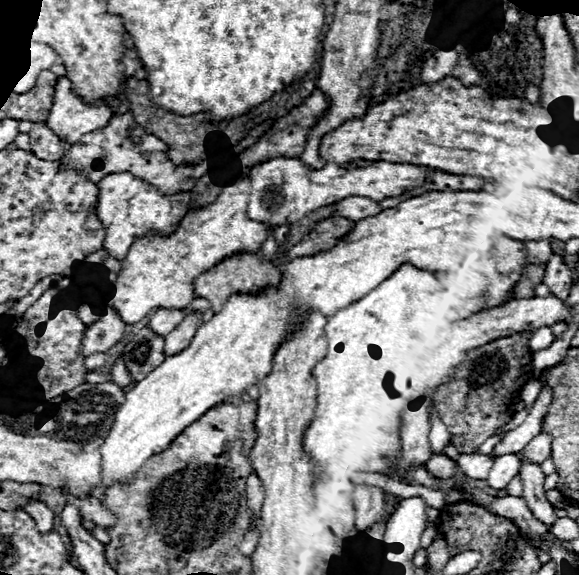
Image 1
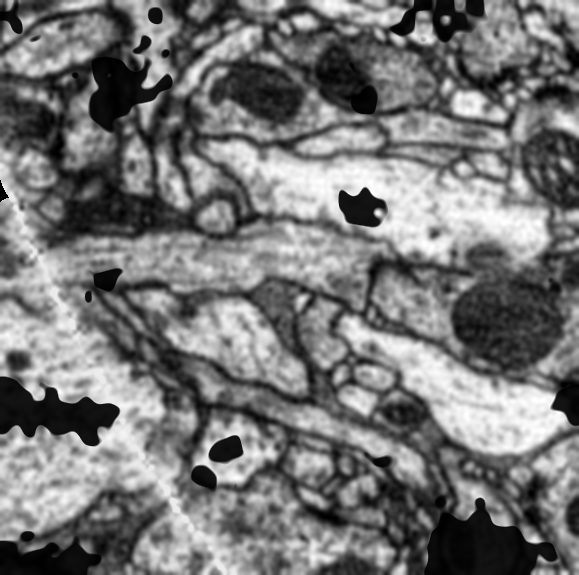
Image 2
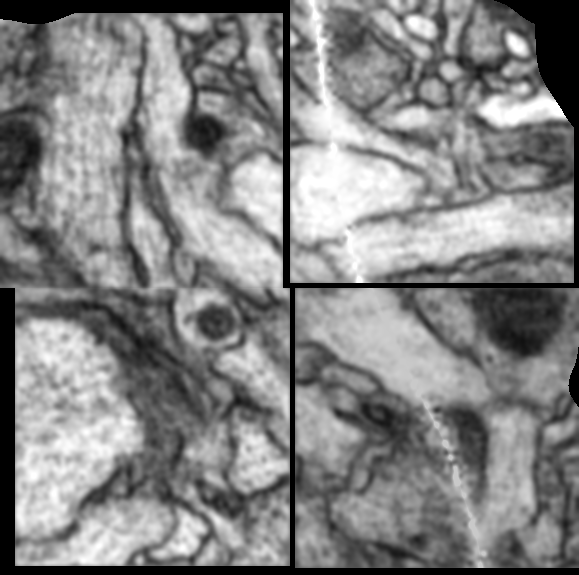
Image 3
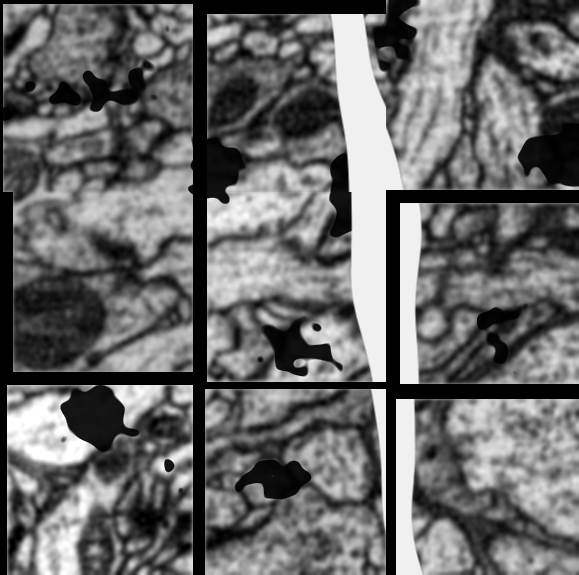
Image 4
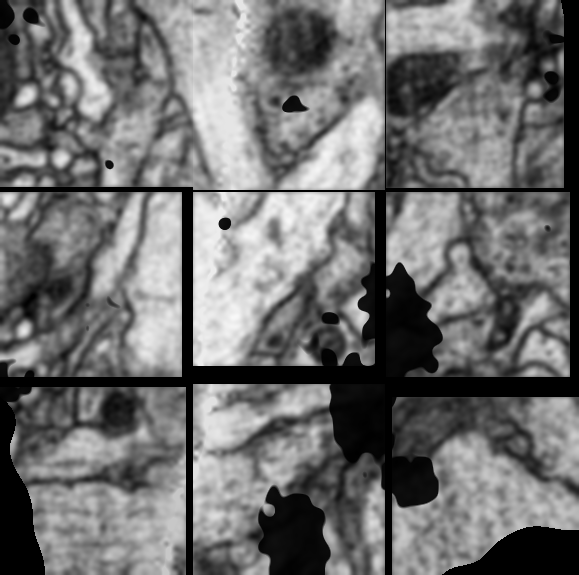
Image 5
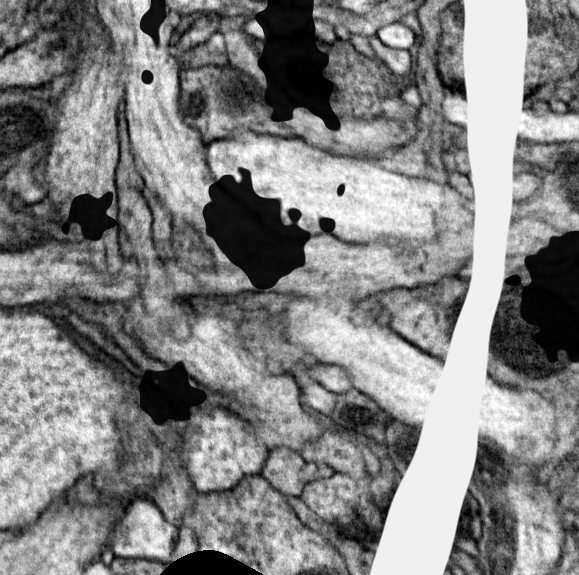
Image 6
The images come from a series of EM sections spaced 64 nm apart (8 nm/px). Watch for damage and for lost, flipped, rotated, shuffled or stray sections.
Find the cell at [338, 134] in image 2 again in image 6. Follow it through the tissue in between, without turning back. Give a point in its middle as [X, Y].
[355, 136]

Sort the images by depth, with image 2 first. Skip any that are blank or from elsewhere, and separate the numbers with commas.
2, 4, 6, 1, 3, 5

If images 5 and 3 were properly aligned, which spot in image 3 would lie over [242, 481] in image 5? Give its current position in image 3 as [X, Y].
[91, 232]

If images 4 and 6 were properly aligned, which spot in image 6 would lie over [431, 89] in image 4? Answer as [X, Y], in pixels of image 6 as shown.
[151, 92]

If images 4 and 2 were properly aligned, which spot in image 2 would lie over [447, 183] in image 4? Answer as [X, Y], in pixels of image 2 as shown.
[159, 182]

